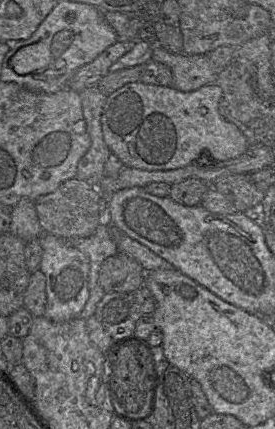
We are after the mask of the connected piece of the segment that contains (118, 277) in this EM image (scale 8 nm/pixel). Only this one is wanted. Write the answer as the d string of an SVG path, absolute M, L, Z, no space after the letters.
M117 254L103 261L98 282L105 293L133 293L144 286L145 269L133 258Z

